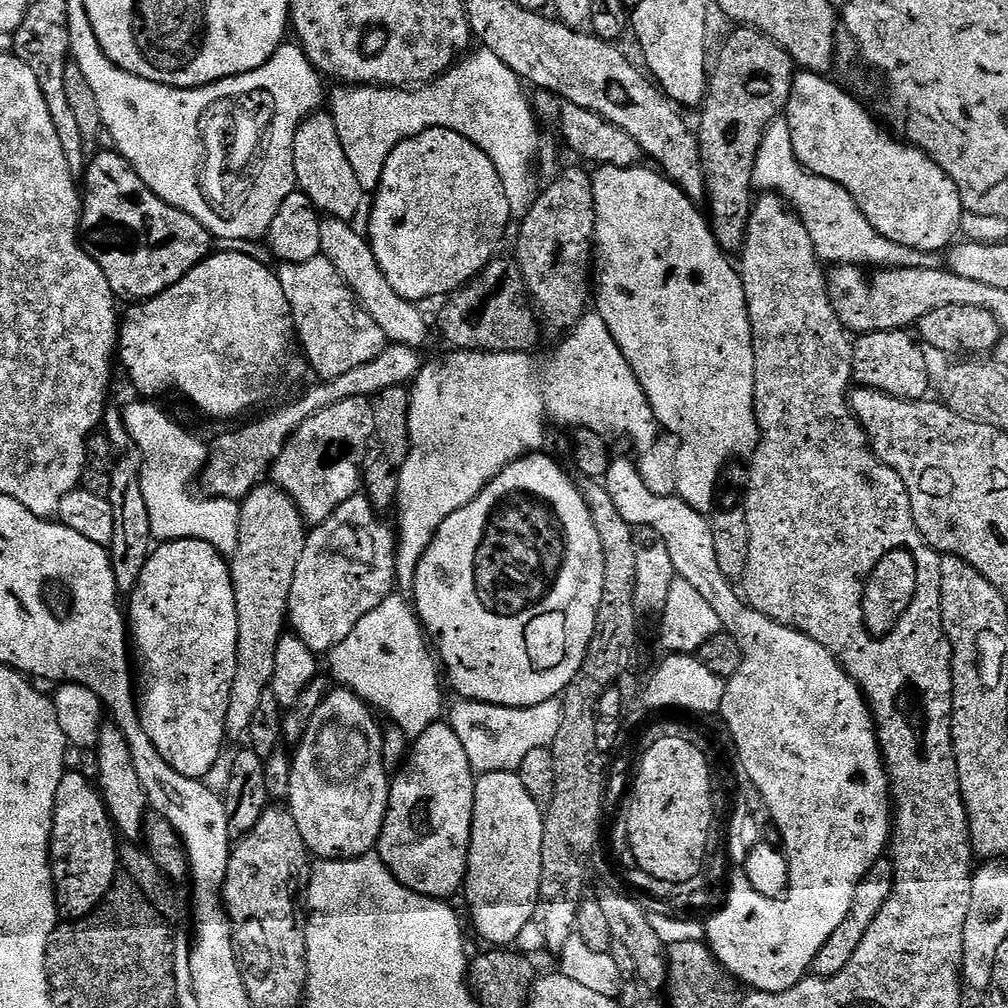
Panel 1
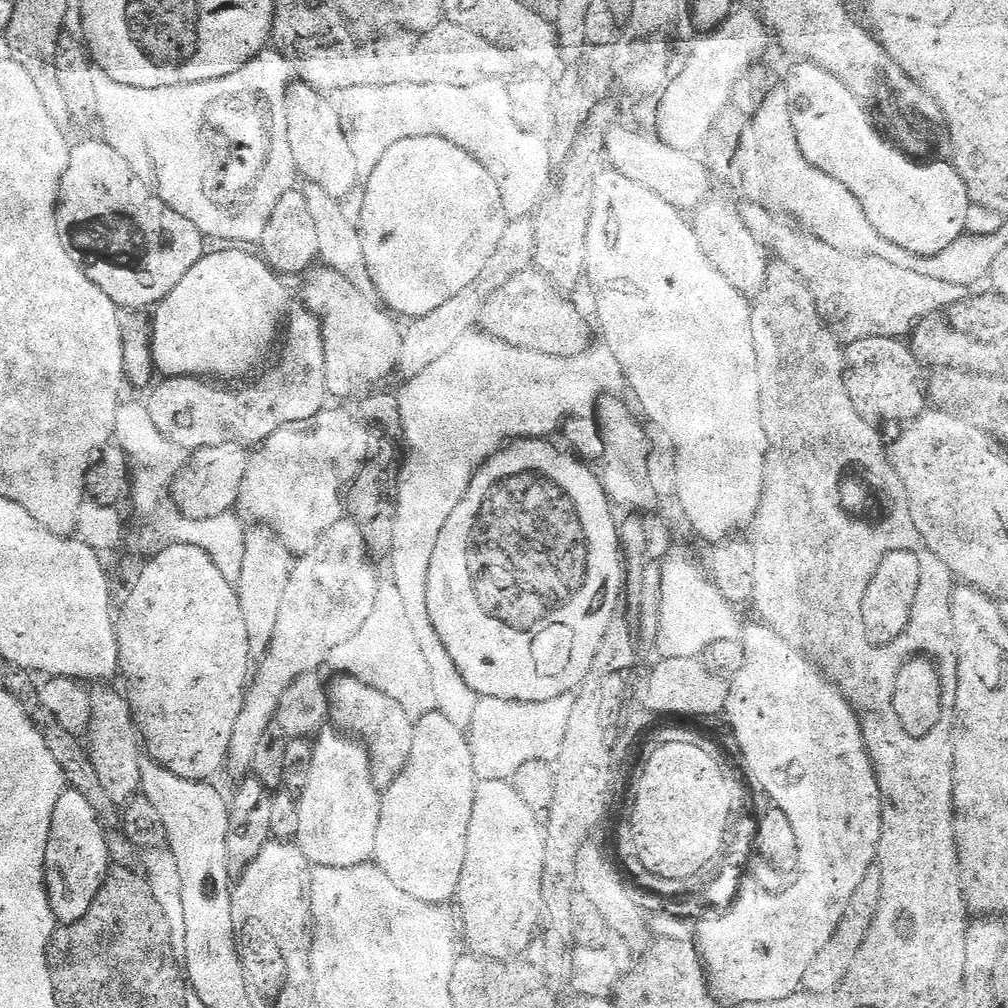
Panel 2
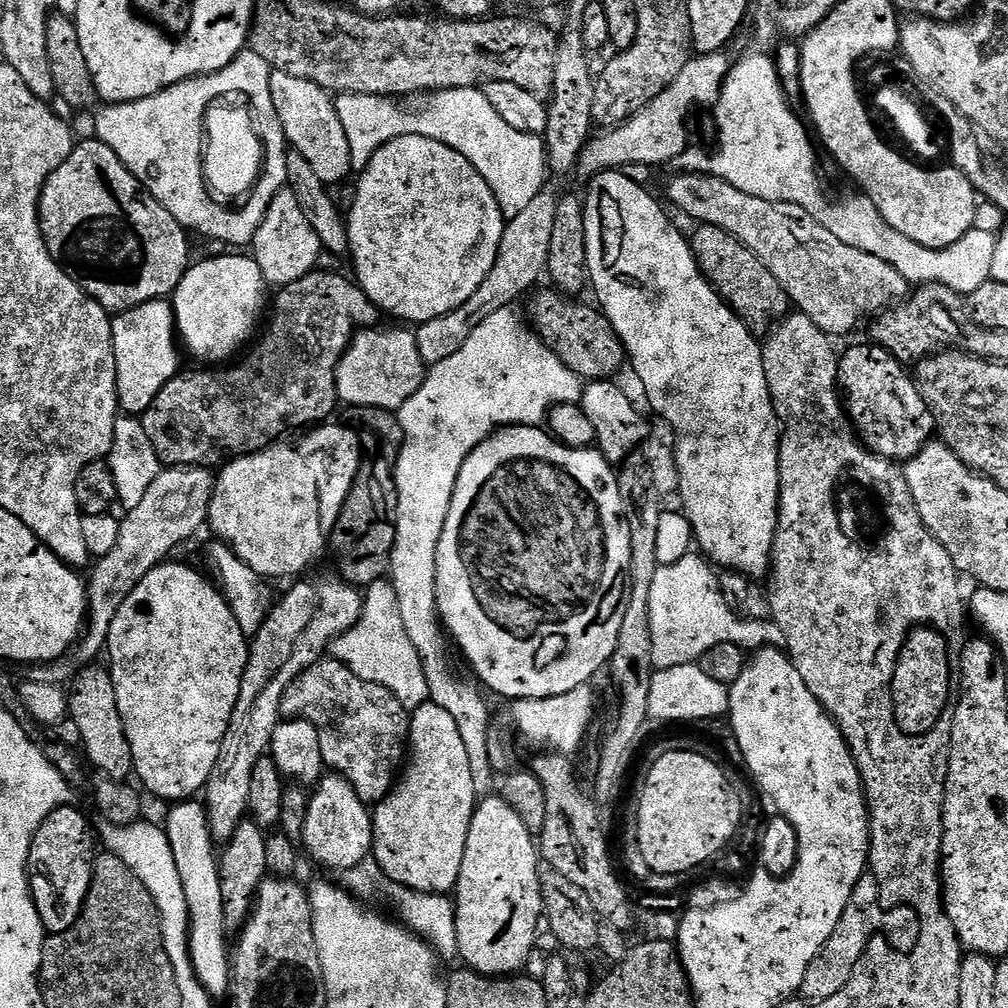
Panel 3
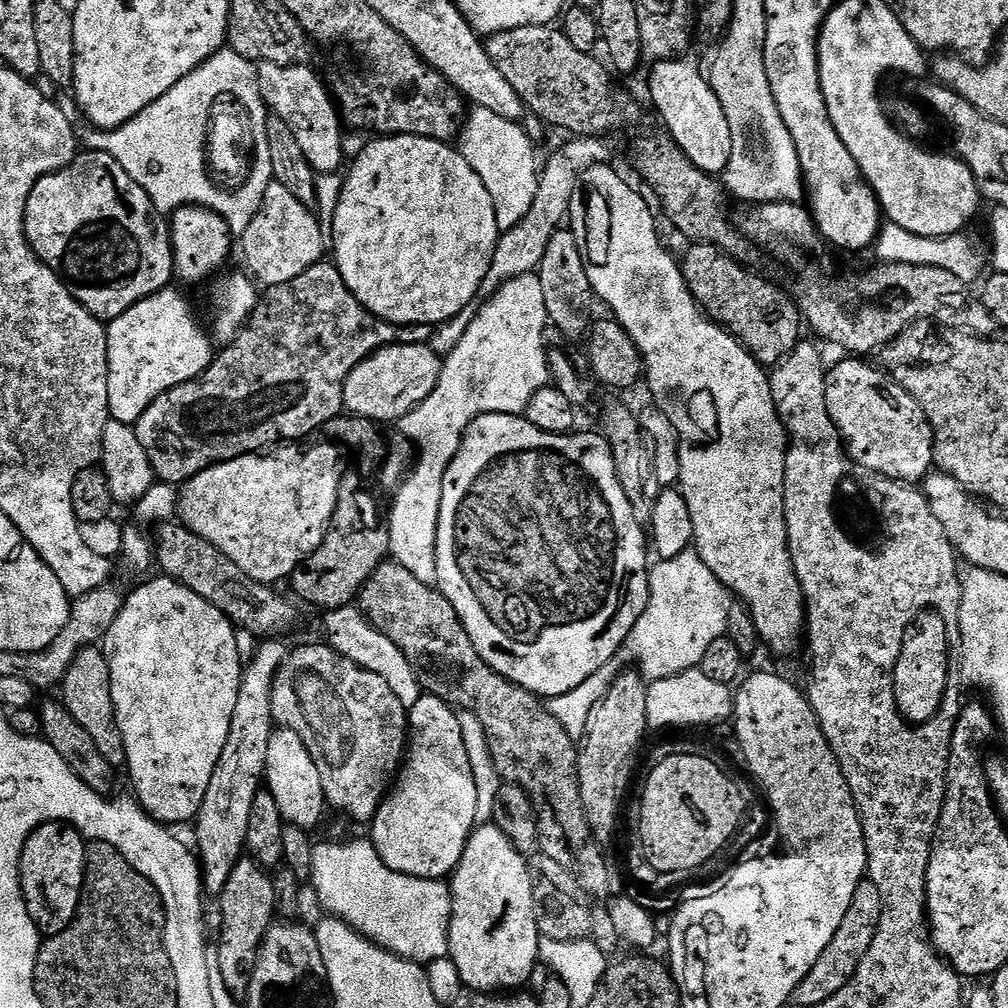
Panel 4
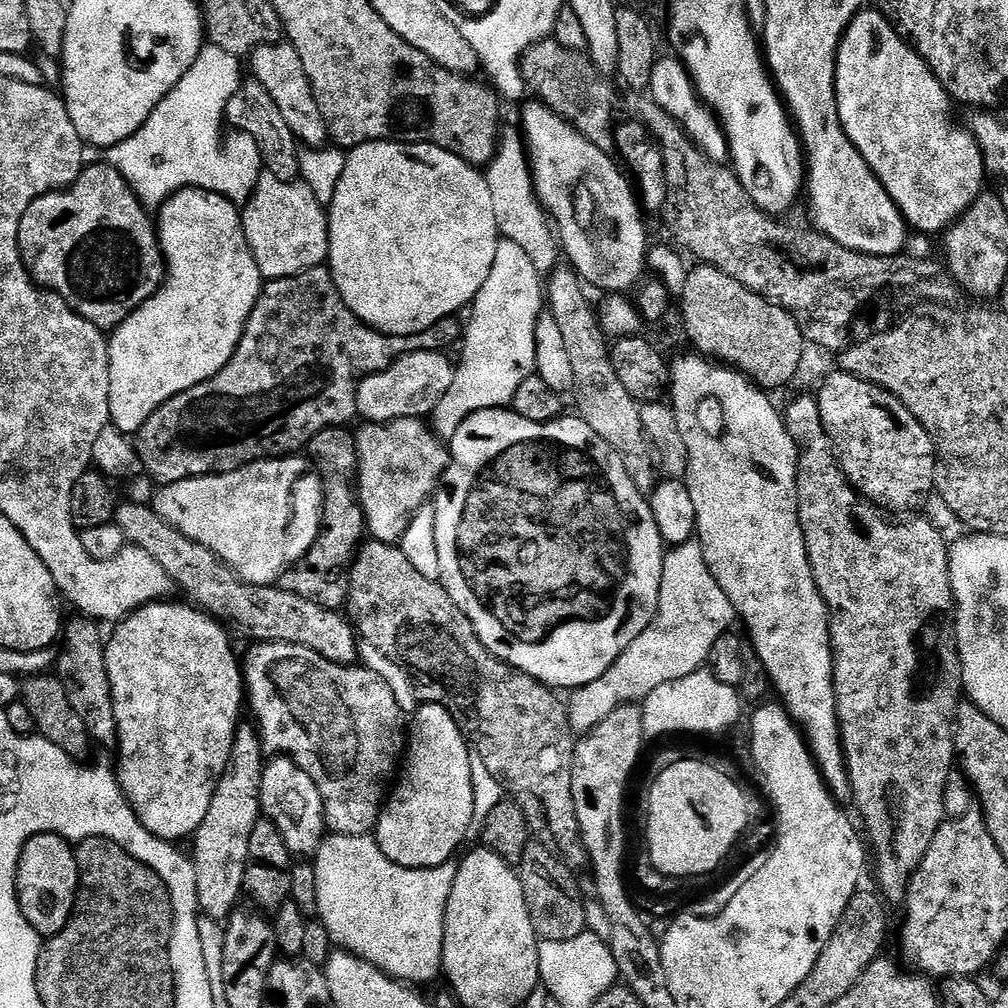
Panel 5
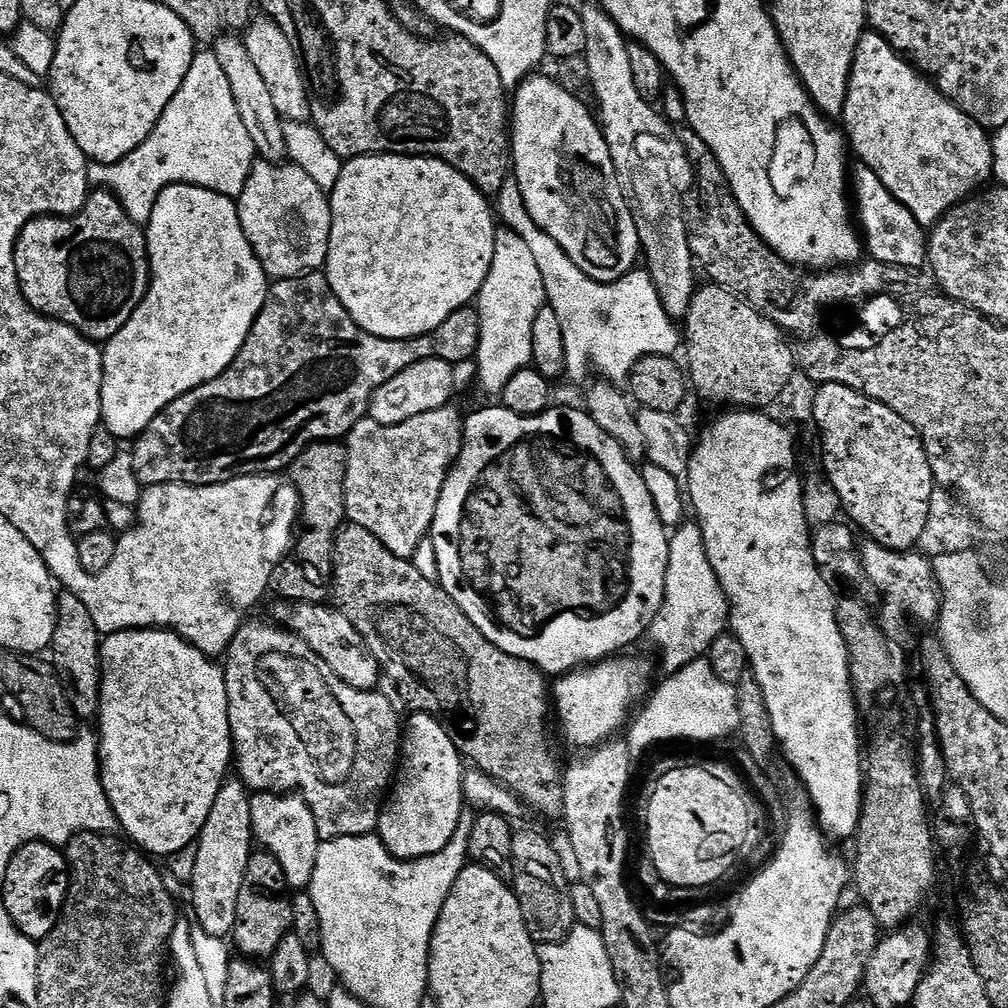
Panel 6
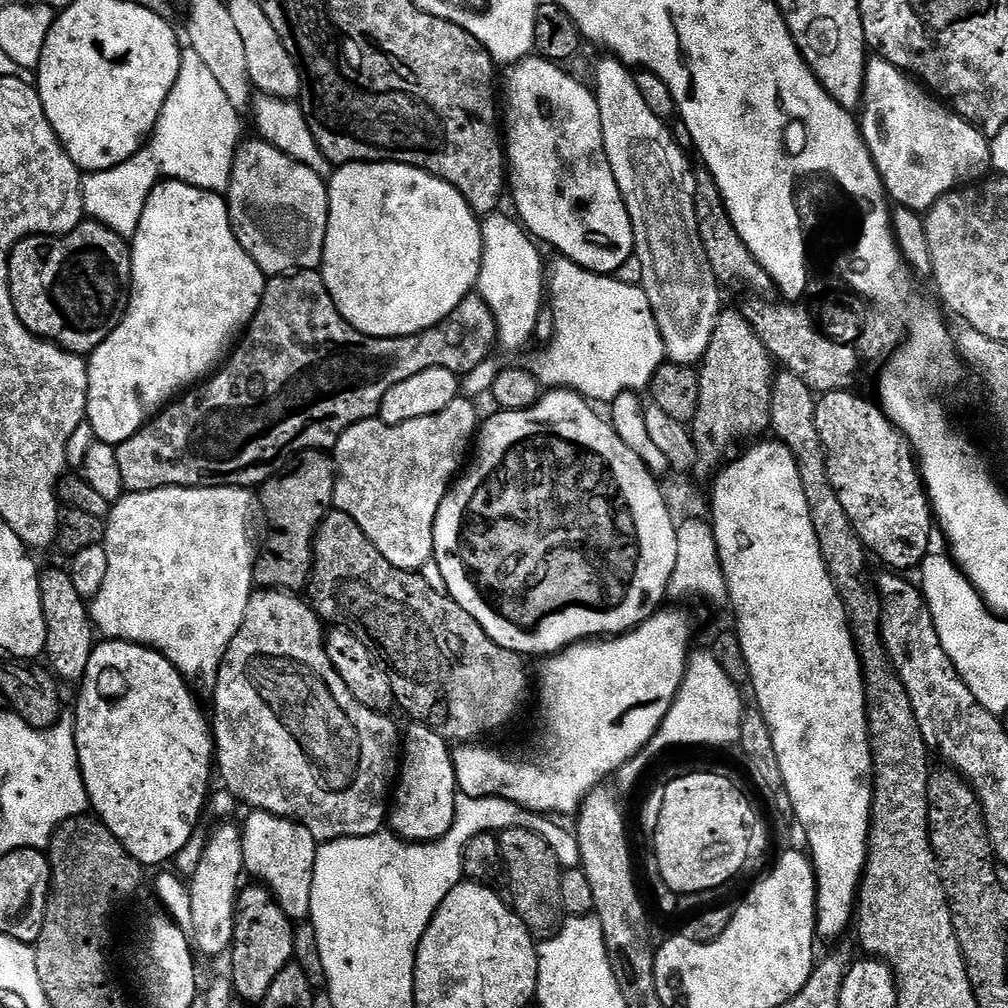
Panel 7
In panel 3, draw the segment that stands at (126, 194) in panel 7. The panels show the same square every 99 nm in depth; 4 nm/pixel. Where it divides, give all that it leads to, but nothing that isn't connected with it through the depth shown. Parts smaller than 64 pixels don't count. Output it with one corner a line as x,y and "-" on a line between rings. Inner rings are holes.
251,50
239,52
222,70
212,72
209,76
195,76
193,80
184,80
180,84
170,86
164,92
154,94
150,98
135,100
129,104
108,104
96,116
95,139
101,140
118,158
133,172
144,189
155,200
162,202
170,214
186,230
197,228
204,236
212,240
221,240
224,244
251,245
254,234
280,189
285,187
286,158
289,149
286,146
270,144
270,160
266,176
254,196
254,206
244,210
244,216
226,214
218,210
206,196
212,192
206,182
202,182
202,130
206,124
201,113
209,104
210,98
230,88
234,80
258,80
258,96
262,102
271,102
270,78
273,69
266,62
266,58
258,58
-
172,104
172,108
168,108

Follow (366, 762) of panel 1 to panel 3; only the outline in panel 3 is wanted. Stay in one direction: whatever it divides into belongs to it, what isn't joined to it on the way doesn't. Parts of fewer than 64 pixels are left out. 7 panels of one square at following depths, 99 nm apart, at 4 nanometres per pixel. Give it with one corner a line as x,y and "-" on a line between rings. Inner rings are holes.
325,774
315,785
308,802
302,848
318,863
339,870
353,868
369,859
374,848
374,816
343,776

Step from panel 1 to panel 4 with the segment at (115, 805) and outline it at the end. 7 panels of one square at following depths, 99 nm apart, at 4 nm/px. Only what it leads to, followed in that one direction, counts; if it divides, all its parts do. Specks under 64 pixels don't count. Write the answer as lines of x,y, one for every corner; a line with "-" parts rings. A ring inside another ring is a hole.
93,646
80,651
78,658
64,675
63,692
62,703
70,710
70,714
74,714
74,718
78,718
78,722
85,727
90,738
94,738
98,750
102,750
102,758
106,758
106,762
114,766
127,765
124,736
116,721
114,698
110,694
110,666
99,647

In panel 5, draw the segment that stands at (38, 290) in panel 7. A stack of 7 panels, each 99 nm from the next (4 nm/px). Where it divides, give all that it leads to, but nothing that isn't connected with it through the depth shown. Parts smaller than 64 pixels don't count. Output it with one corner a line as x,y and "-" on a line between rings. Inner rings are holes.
103,162
89,163
70,187
53,190
45,196
39,196
34,202
30,202
26,214
22,214
20,253
24,259
24,266
40,287
58,293
82,318
88,319
90,323
100,329
115,330
129,314
138,310
138,306
142,306
142,302
149,300
159,290
160,285
164,283
166,265
164,251
160,248
158,224
153,217
151,220
148,216
151,216
149,209
144,207
144,203
134,194
134,190
128,185
126,178
122,178
122,174
117,168
111,168

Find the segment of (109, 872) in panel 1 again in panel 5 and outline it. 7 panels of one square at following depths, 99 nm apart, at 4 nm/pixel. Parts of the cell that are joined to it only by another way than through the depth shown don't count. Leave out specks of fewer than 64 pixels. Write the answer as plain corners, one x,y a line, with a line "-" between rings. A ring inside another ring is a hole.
48,831
32,836
30,842
24,844
22,854
16,859
16,901
32,931
42,938
61,932
74,910
79,889
76,849
65,837

